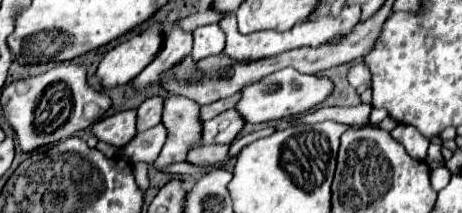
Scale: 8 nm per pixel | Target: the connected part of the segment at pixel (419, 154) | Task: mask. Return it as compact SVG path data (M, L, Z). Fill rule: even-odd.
M398 124L390 134L406 148L406 152L408 152L412 158L424 160L430 142L428 142L426 138L422 138L422 134L418 134L418 130L414 130L414 126Z

